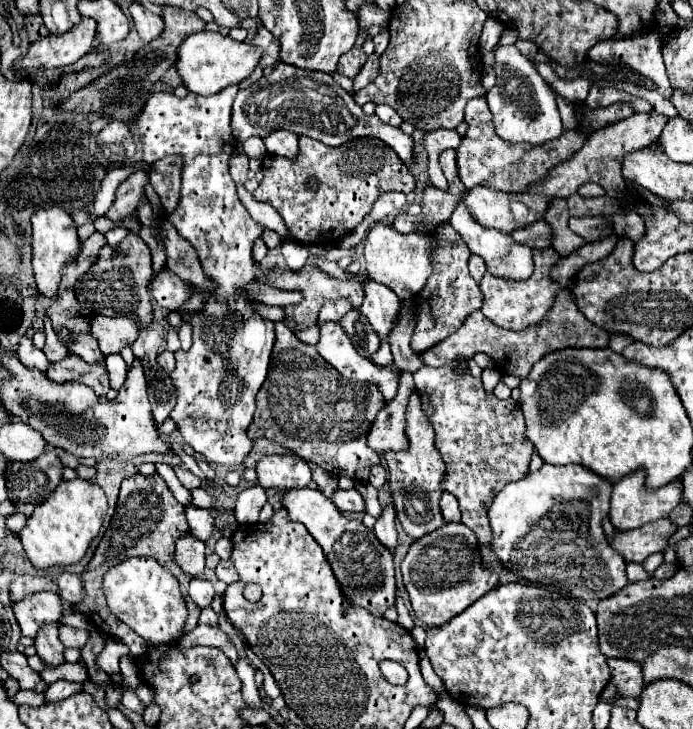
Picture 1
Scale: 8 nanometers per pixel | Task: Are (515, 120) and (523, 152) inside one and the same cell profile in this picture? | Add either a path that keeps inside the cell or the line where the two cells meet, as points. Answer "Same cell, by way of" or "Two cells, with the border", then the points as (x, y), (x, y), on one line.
Two cells, with the border (486, 96), (489, 108), (493, 113), (495, 130), (507, 142), (530, 142), (534, 145), (540, 145), (540, 143), (558, 138), (563, 133), (563, 129)

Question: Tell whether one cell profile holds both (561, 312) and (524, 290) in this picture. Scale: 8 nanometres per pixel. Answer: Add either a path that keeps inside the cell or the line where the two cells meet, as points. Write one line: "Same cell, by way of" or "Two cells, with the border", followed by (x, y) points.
Two cells, with the border (481, 311), (491, 322), (497, 323), (503, 328), (514, 331), (525, 330), (529, 326), (541, 324), (549, 310), (553, 307), (562, 289)

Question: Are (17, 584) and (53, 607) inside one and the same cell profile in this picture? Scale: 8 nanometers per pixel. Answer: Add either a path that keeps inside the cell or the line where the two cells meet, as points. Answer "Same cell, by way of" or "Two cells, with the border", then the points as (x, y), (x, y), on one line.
Two cells, with the border (12, 603), (21, 602), (21, 600), (24, 600), (26, 597), (28, 597), (28, 595), (41, 593), (42, 591), (53, 591), (54, 593), (59, 593)

